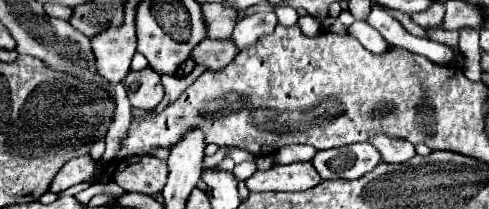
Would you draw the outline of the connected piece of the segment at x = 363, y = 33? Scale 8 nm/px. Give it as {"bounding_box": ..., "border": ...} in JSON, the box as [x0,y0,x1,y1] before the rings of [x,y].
{"bounding_box":[348,21,390,55],"border":[[[355,21],[348,27],[348,32],[375,55],[383,54],[390,46],[377,30],[365,21]]]}

